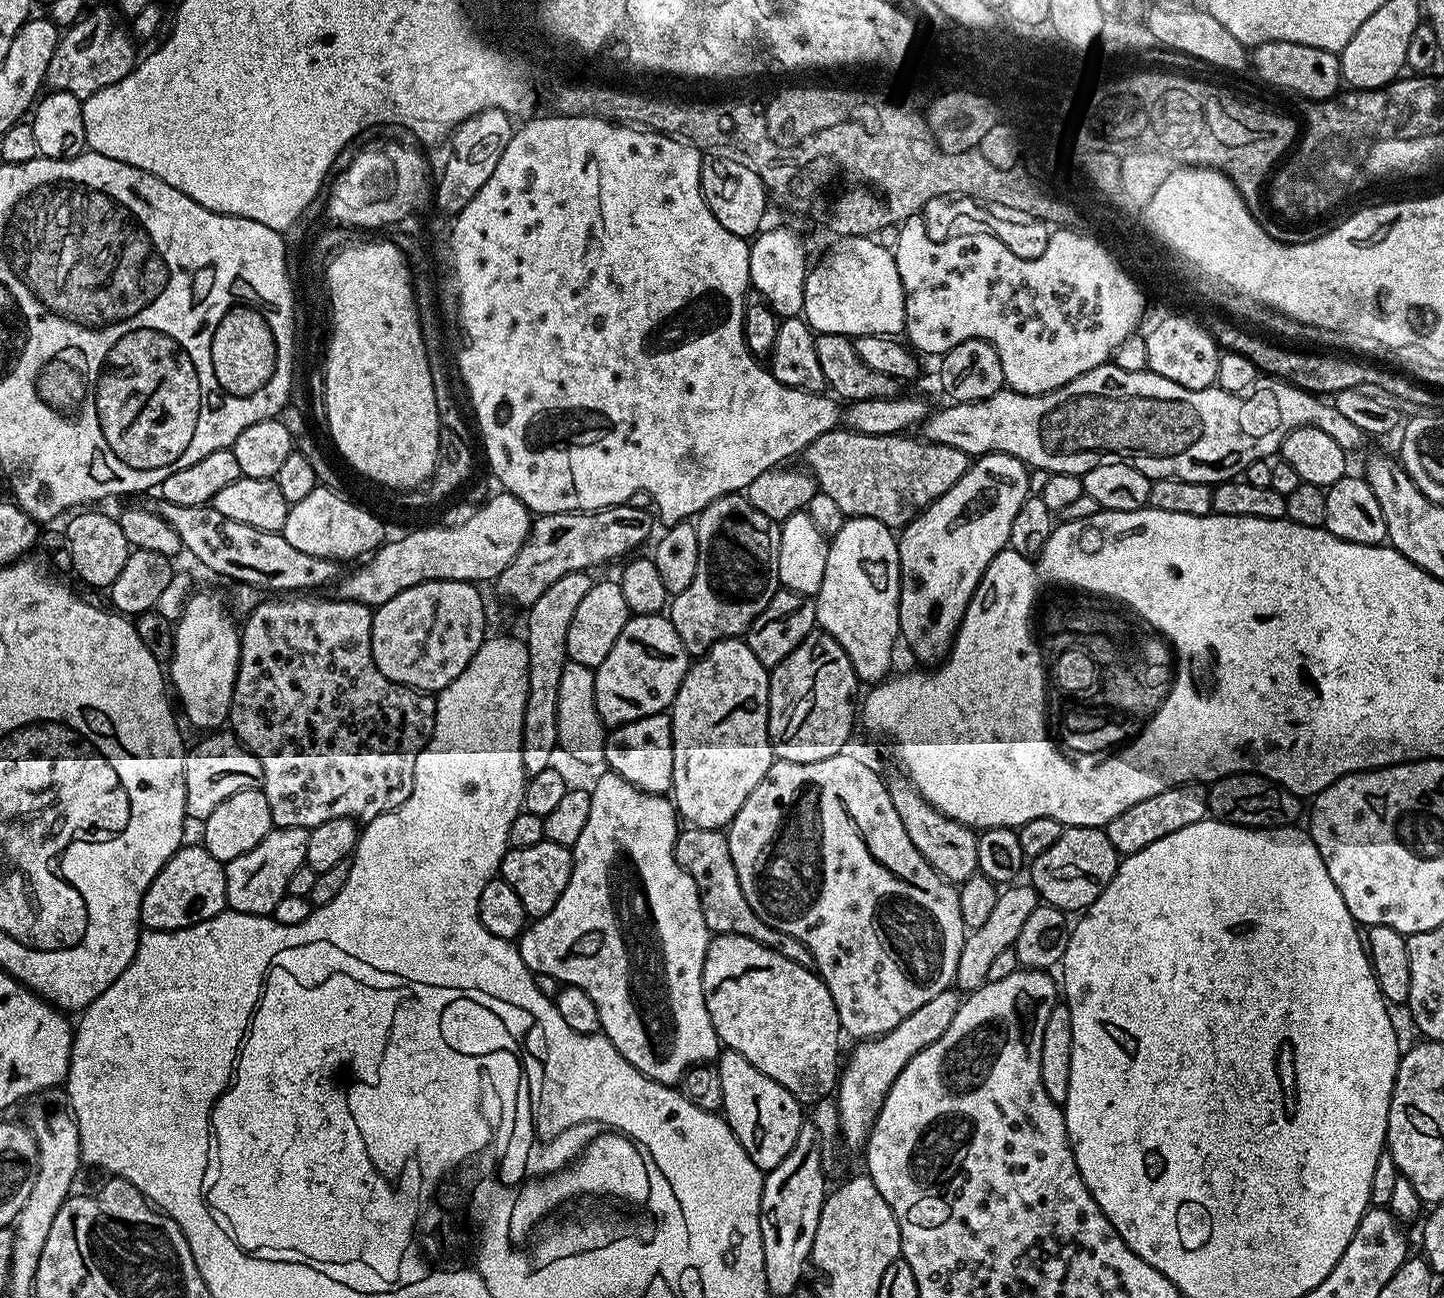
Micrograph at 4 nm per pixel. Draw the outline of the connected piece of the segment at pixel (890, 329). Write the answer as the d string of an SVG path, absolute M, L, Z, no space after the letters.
M871 236L866 237L839 237L835 241L837 243L821 258L820 261L811 265L808 277L804 283L804 310L802 313L803 319L806 321L809 328L813 330L828 330L833 327L832 316L852 316L853 333L856 336L883 336L885 334L899 333L904 327L904 291L902 290L902 278L898 278L898 266L896 265L896 257L893 249L888 248L884 244L879 244L879 239Z

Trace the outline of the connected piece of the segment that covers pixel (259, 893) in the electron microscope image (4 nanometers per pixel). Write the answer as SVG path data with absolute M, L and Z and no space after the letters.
M278 828L272 831L246 854L227 861L226 894L228 908L233 912L245 912L251 916L267 916L278 906L283 896L288 895L290 878L299 867L305 865L306 842L309 829L307 828Z

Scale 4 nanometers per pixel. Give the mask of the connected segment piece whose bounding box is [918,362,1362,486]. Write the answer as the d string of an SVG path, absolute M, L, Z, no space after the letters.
M1109 362L1075 376L1066 382L1066 386L1042 394L1031 396L1001 390L985 400L949 403L949 408L929 411L918 432L929 444L954 446L954 450L962 450L970 458L979 458L991 452L1010 454L1028 465L1029 469L1041 468L1050 474L1065 472L1066 475L1083 477L1084 473L1094 470L1094 466L1125 464L1134 466L1134 470L1146 474L1151 481L1185 480L1213 486L1239 477L1254 462L1275 457L1282 442L1296 428L1322 430L1322 434L1330 434L1330 438L1334 438L1344 452L1355 453L1362 433L1354 422L1349 422L1339 412L1335 403L1312 395L1286 380L1265 380L1264 385L1261 383L1244 395L1227 392L1218 386L1190 390L1186 386L1178 386L1178 382L1170 382L1170 378L1162 378L1157 372L1127 372L1115 362Z

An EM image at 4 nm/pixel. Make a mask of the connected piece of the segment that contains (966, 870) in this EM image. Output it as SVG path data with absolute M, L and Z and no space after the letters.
M907 778L887 781L890 802L894 802L894 810L898 810L898 818L902 818L902 826L906 826L906 834L910 834L910 842L934 866L934 870L944 880L957 886L978 872L977 833L968 825L951 820L946 814L938 811L933 804L926 802L922 794Z

